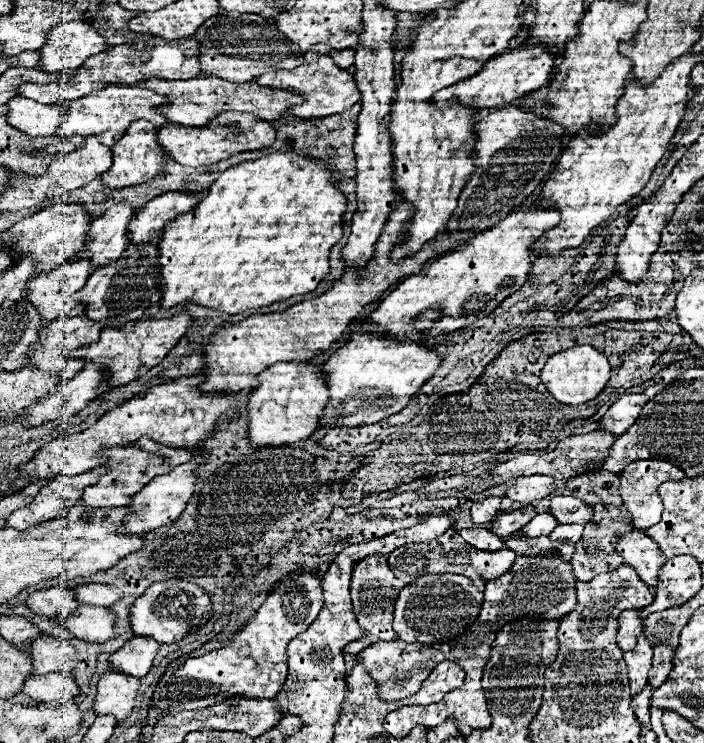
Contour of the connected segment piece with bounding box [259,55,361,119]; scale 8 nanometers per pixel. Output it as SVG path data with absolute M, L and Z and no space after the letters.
M321 55L315 63L301 65L301 67L291 69L291 71L265 73L259 77L259 83L265 87L271 87L271 89L285 89L285 91L303 95L303 99L305 99L303 107L291 109L291 113L301 117L301 119L321 119L321 117L337 115L337 113L343 113L345 109L349 109L361 101L361 93L357 89L353 73L337 67L329 55Z

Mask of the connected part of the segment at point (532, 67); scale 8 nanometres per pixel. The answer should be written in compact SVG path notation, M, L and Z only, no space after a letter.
M519 47L513 51L507 51L503 55L497 55L495 59L489 59L483 67L483 71L479 71L479 75L473 75L471 79L459 81L451 87L447 87L443 93L435 93L431 97L433 103L447 101L447 103L461 103L465 107L473 107L473 109L489 109L489 107L499 107L501 103L509 103L515 99L521 99L523 95L537 91L541 87L547 87L551 83L551 71L553 71L555 59L551 59L551 55L547 55L545 47Z

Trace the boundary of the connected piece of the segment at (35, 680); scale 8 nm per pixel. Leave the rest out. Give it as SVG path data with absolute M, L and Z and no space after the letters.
M49 673L49 675L31 675L23 685L25 695L39 703L69 701L81 695L81 689L71 673Z

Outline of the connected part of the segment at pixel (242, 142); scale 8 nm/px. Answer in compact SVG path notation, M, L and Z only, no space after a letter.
M227 111L227 115L219 115L219 119L215 119L215 123L207 127L175 127L173 123L169 123L167 127L159 129L157 139L177 163L189 167L203 167L219 163L235 153L271 147L275 141L275 127L271 123L255 119L253 115L239 115L237 111Z

